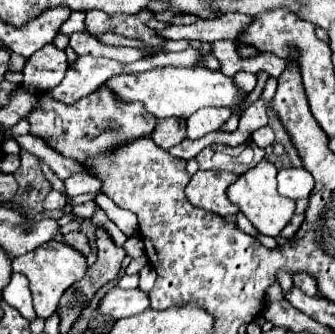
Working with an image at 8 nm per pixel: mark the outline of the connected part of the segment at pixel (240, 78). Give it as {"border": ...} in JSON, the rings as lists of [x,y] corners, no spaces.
{"border":[[[237,72],[235,74],[235,82],[241,86],[241,88],[247,88],[247,92],[251,92],[257,84],[257,78],[253,74],[247,74],[247,72]]]}

